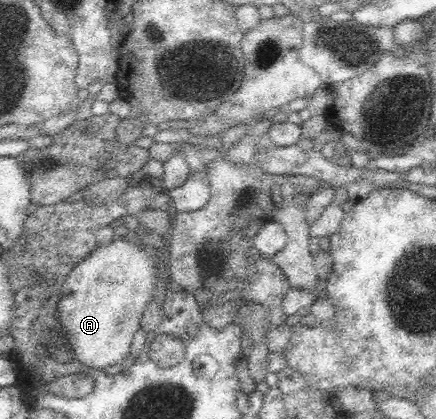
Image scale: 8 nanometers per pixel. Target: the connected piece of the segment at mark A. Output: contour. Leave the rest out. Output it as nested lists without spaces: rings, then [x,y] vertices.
[[[113,240],[95,247],[81,263],[67,274],[63,295],[59,299],[59,321],[70,343],[74,359],[87,367],[104,370],[110,365],[121,364],[129,357],[129,348],[135,333],[140,329],[145,307],[153,301],[156,291],[157,259],[153,253],[159,249],[148,240]]]

